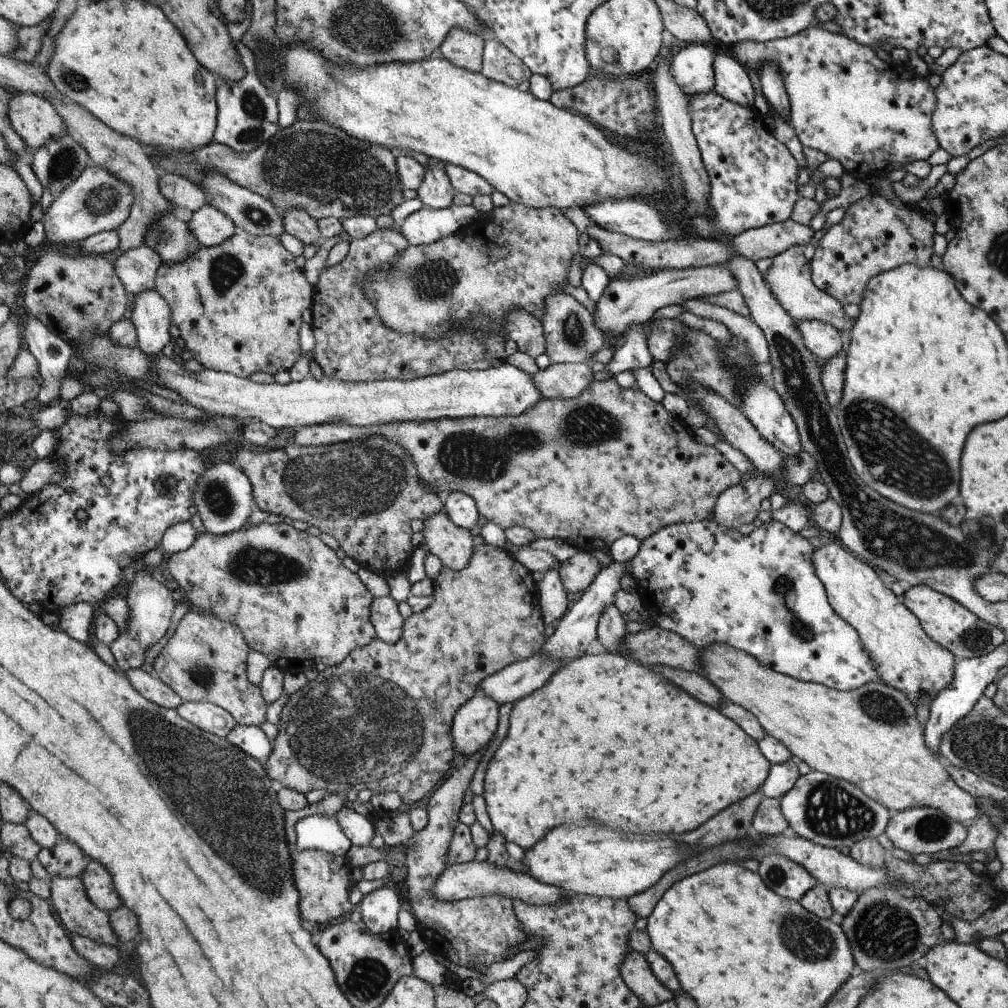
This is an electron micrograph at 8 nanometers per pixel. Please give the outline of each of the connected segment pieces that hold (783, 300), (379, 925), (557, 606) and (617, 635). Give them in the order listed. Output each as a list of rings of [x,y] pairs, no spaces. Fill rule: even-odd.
[[[795,246],[781,252],[772,259],[772,264],[764,274],[765,281],[779,300],[780,306],[796,321],[819,320],[830,323],[840,332],[848,332],[852,328],[853,319],[844,314],[840,301],[837,301],[830,294],[820,290],[811,279],[811,266],[803,253],[804,248]]]
[[[381,887],[365,894],[358,905],[362,910],[362,921],[373,933],[391,933],[398,928],[400,901],[396,891],[388,887]]]
[[[556,569],[546,571],[538,584],[540,610],[546,625],[556,624],[568,611],[568,594]]]
[[[612,603],[600,615],[597,624],[597,639],[611,653],[622,654],[621,640],[626,634],[626,617]]]

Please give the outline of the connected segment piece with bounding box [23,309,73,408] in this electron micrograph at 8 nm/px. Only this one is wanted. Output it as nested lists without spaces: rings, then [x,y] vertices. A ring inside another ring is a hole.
[[[25,309],[24,342],[27,349],[36,357],[43,384],[36,398],[43,406],[52,406],[60,399],[59,388],[66,378],[66,369],[70,364],[72,346],[63,338],[47,329],[47,326]]]

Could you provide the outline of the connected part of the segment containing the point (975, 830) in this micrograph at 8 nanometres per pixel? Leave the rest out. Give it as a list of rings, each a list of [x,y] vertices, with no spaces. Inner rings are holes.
[[[982,812],[982,815],[970,823],[966,840],[957,850],[964,854],[983,850],[990,854],[990,861],[994,860],[997,856],[993,847],[994,839],[997,837],[997,827],[991,823],[991,818],[988,812]]]

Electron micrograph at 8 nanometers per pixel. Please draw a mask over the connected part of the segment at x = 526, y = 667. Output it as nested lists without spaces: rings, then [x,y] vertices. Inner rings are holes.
[[[532,655],[529,659],[515,662],[499,670],[479,684],[478,690],[494,699],[500,706],[514,704],[534,690],[542,688],[544,682],[554,674],[561,664],[552,661],[547,655]],[[546,678],[546,680],[544,680]]]

